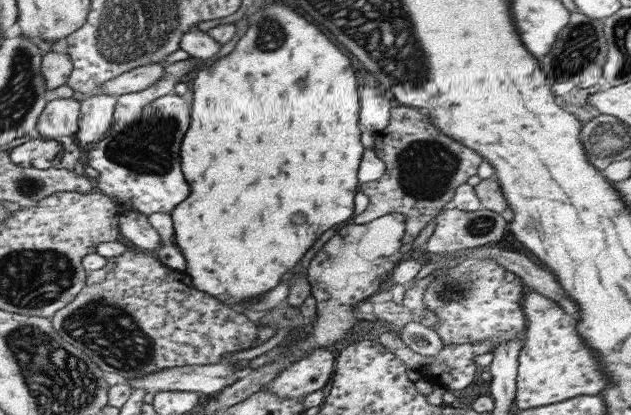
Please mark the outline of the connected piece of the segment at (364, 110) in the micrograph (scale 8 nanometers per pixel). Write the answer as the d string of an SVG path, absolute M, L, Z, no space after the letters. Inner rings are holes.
M362 86L360 122L375 134L384 130L391 121L392 102L381 93L379 87Z

